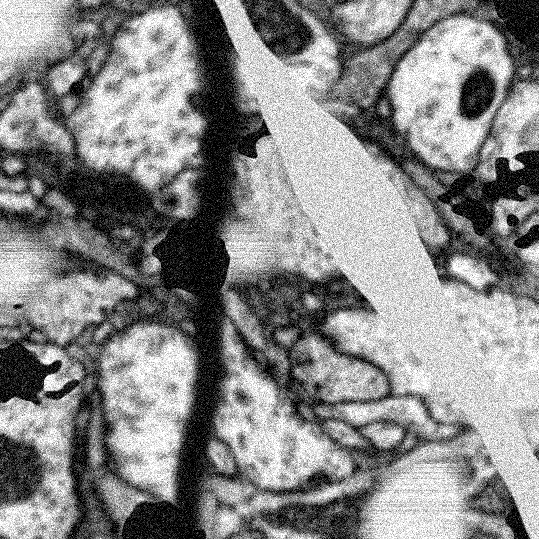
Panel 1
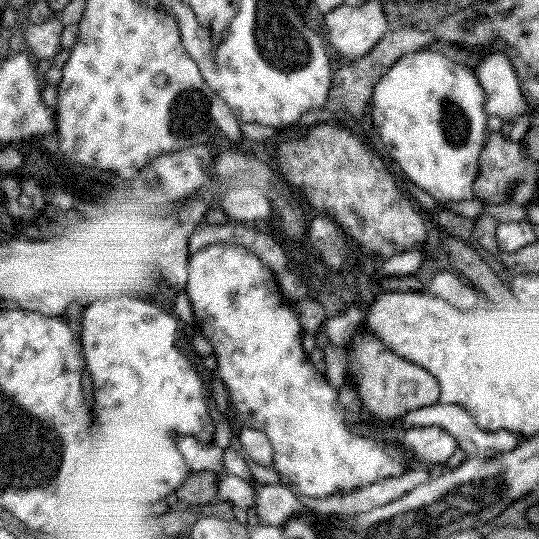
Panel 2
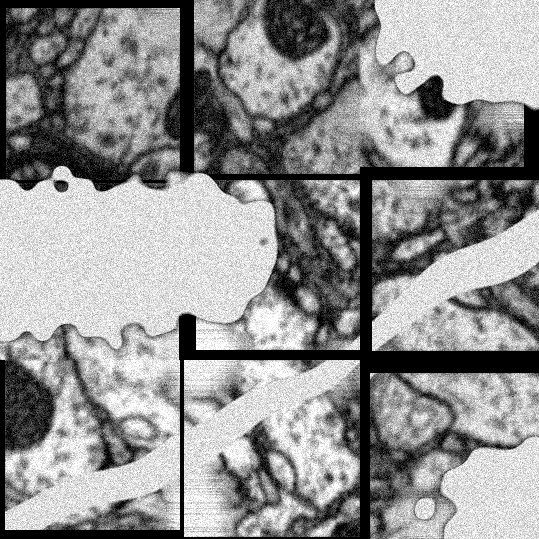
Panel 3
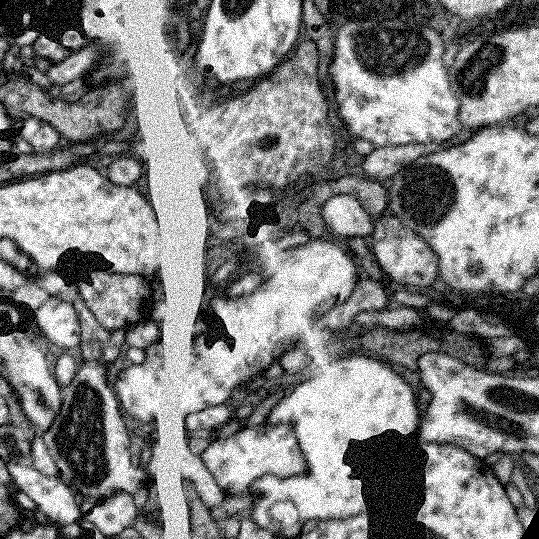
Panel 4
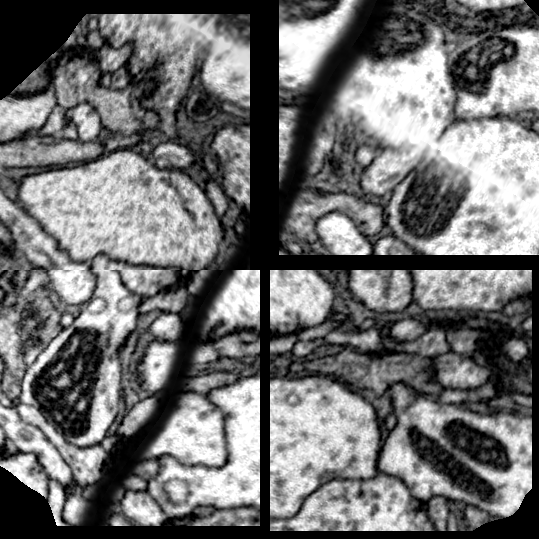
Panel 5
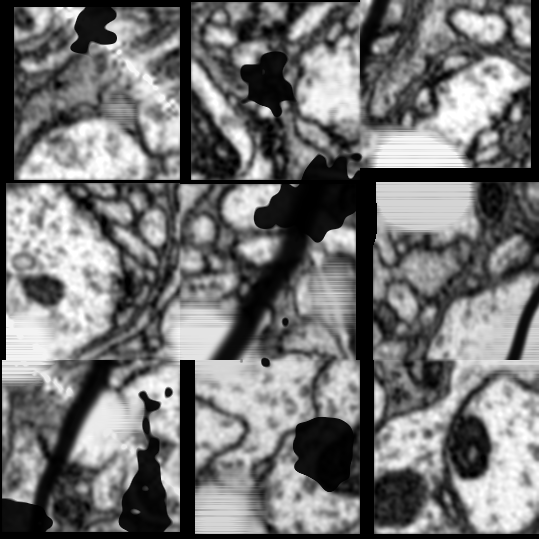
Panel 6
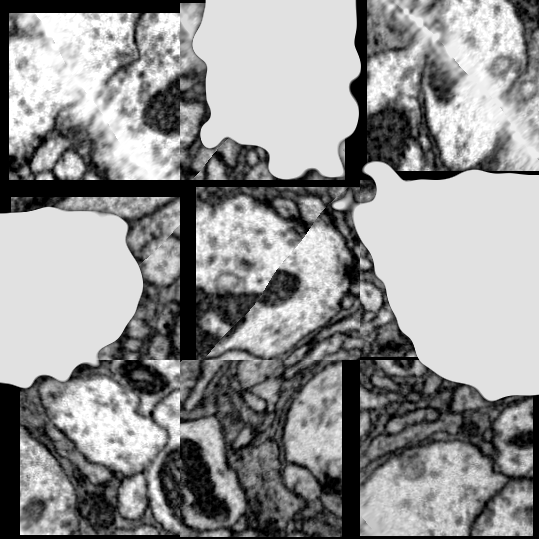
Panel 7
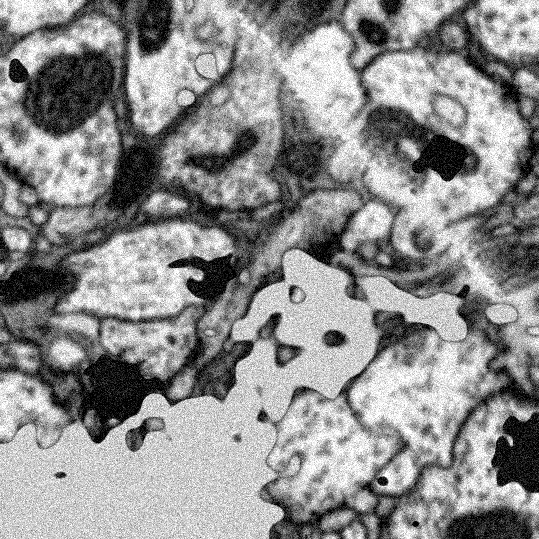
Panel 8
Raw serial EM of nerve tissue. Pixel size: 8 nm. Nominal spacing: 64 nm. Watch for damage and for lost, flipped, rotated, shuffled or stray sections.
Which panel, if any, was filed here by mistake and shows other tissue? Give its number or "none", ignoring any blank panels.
none

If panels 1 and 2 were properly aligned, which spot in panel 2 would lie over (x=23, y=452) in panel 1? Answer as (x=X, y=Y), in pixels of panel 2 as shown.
(x=47, y=430)

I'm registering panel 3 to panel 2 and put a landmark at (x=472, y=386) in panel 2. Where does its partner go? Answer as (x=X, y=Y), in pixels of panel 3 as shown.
(x=485, y=410)

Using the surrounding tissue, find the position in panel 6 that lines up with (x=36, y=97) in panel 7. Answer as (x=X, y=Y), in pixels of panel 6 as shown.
(x=199, y=441)

